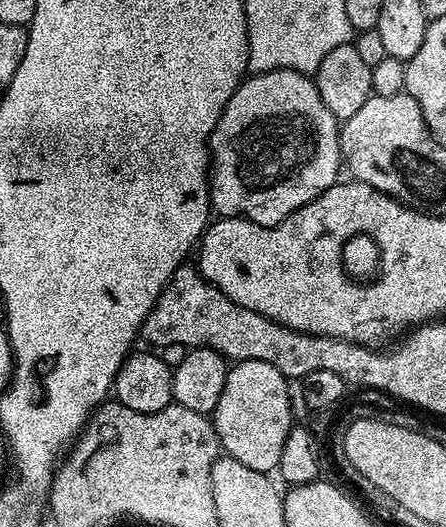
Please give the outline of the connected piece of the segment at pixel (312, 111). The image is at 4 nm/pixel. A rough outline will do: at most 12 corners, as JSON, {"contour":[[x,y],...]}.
{"contour":[[252,73],[211,133],[212,211],[281,224],[340,177],[308,75]]}

